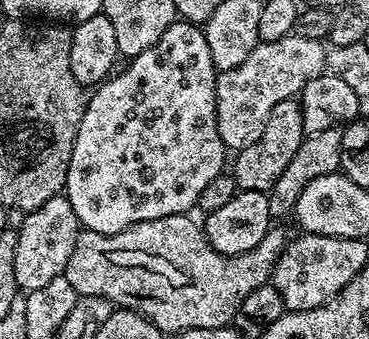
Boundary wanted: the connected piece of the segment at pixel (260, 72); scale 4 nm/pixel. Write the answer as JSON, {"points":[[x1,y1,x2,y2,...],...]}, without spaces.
{"points":[[290,34,281,37,281,41,259,42,237,69,218,72,215,80,217,129,228,152,238,153,253,145,265,131,273,108,280,101,296,98,303,86,326,71,327,47,317,40]]}

